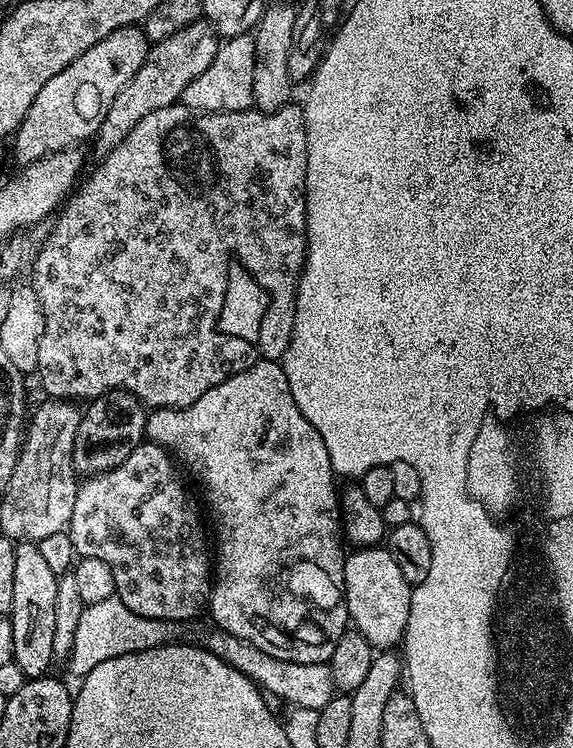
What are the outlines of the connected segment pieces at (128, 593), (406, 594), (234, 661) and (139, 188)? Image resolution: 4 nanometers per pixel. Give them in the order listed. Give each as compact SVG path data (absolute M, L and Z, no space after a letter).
M141 442L138 447L122 462L117 468L112 468L108 472L100 472L96 476L89 476L77 487L76 497L74 498L74 514L70 518L67 526L67 534L72 539L72 545L76 548L77 557L89 556L90 558L99 558L110 566L110 574L114 574L114 586L116 587L116 596L120 598L134 614L142 614L146 618L155 620L171 620L181 622L188 620L191 616L196 616L200 611L205 611L212 595L213 577L210 575L210 544L204 541L204 528L200 525L200 512L196 509L194 501L188 497L188 492L184 489L184 484L180 481L180 476L176 473L177 465L167 448L160 447L159 444L151 442Z
M384 546L356 548L344 557L344 601L351 627L361 632L373 649L392 650L404 639L410 618L413 585L402 578L398 562Z
M212 630L205 640L202 640L203 647L213 652L222 662L234 666L242 675L248 676L257 688L263 690L268 696L277 696L285 705L293 704L296 708L305 708L309 714L319 712L326 702L330 702L333 696L337 695L334 686L334 678L330 674L330 666L327 662L286 662L282 658L274 658L274 654L266 654L266 650L258 650L250 642L238 638L229 632Z
M177 102L166 106L162 110L154 110L154 114L146 114L114 150L103 153L100 165L93 170L88 181L71 193L67 202L63 205L60 217L56 220L56 225L51 225L48 236L44 240L44 245L40 248L40 253L36 255L36 261L30 269L30 285L36 291L38 302L41 303L42 314L44 315L44 332L38 342L38 358L36 372L40 376L40 384L44 387L44 396L53 400L67 400L69 402L91 402L98 396L105 396L113 390L129 392L140 399L141 404L149 409L154 408L185 408L190 406L190 402L198 402L206 390L218 386L226 378L230 378L235 372L246 370L249 364L256 364L259 360L279 361L283 357L284 351L290 346L292 337L292 327L294 326L294 314L296 313L296 287L300 281L300 271L304 269L304 255L308 253L308 231L306 230L306 162L308 161L308 147L306 146L306 122L304 121L303 107L289 102L284 108L277 112L261 112L259 110L249 110L247 112L191 112L182 102Z

